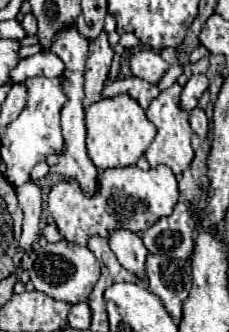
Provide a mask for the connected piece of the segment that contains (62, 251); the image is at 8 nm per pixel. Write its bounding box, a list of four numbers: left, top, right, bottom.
[30,241,100,303]

